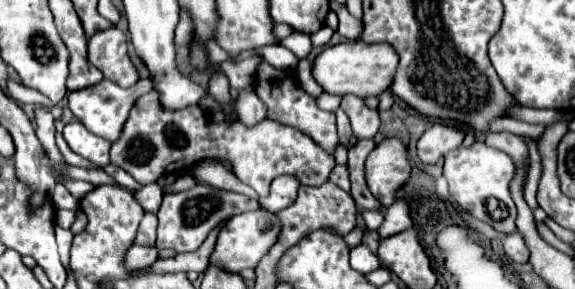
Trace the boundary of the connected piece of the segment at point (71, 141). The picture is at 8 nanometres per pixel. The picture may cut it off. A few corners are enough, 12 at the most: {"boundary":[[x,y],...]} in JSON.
{"boundary":[[80,121],[62,131],[70,149],[104,167],[110,163],[106,139],[92,135]]}

